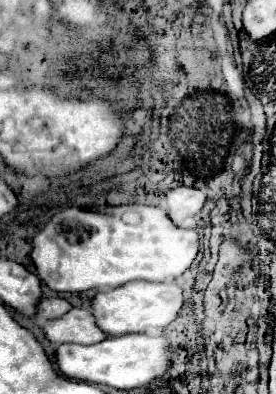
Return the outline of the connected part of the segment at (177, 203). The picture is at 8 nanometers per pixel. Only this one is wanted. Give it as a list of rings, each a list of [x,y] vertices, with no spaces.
[[[179,186],[171,189],[163,199],[164,208],[174,222],[182,222],[188,216],[198,214],[206,204],[206,194],[194,186]]]

